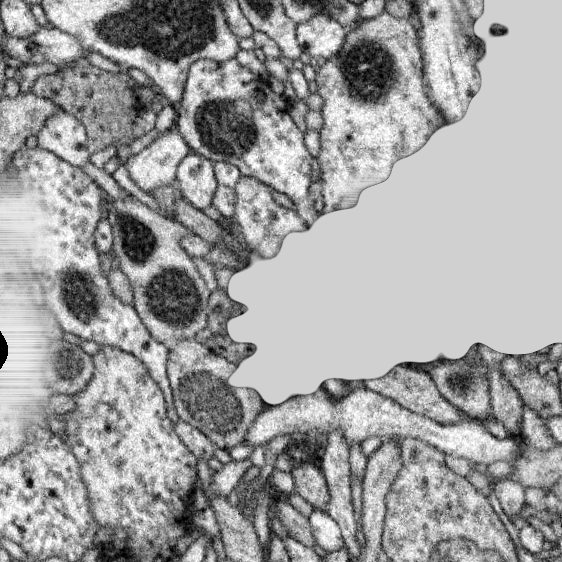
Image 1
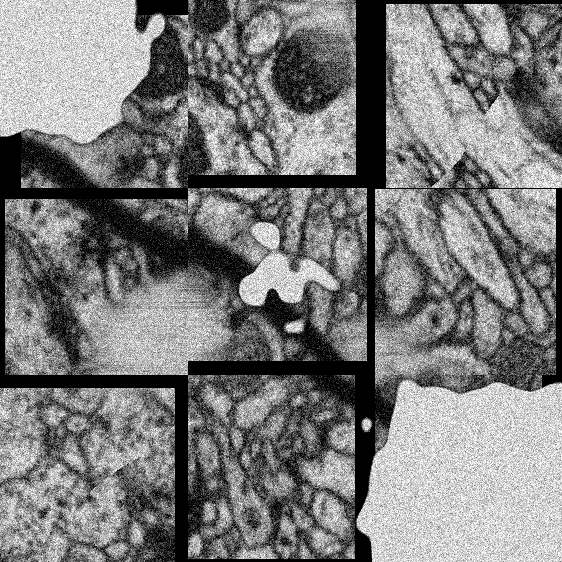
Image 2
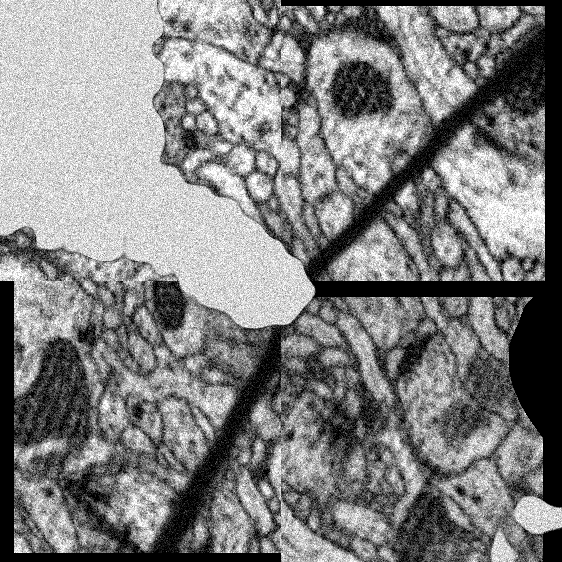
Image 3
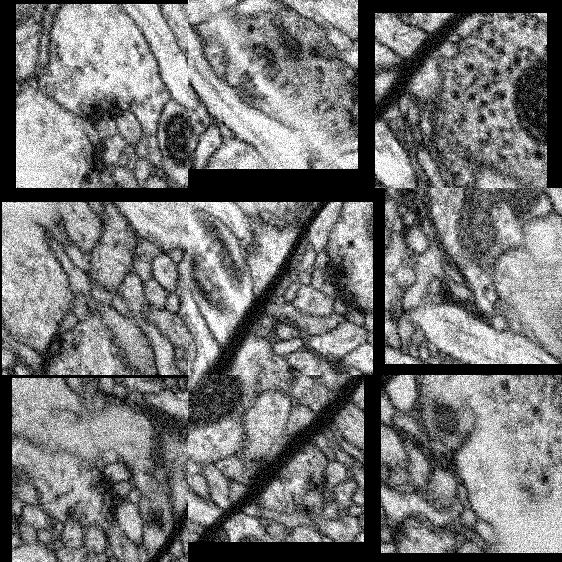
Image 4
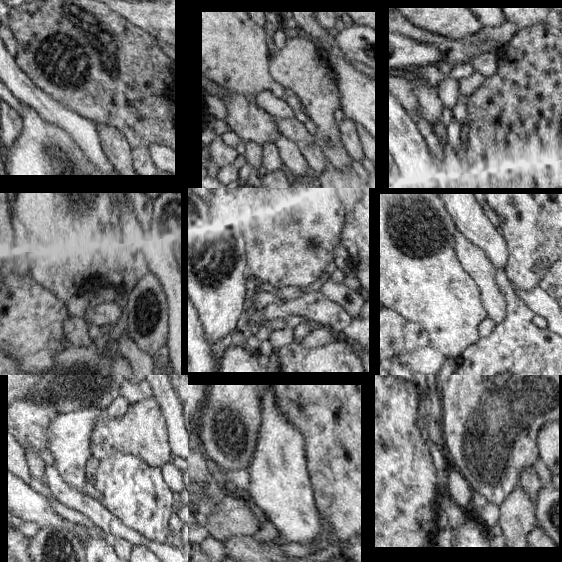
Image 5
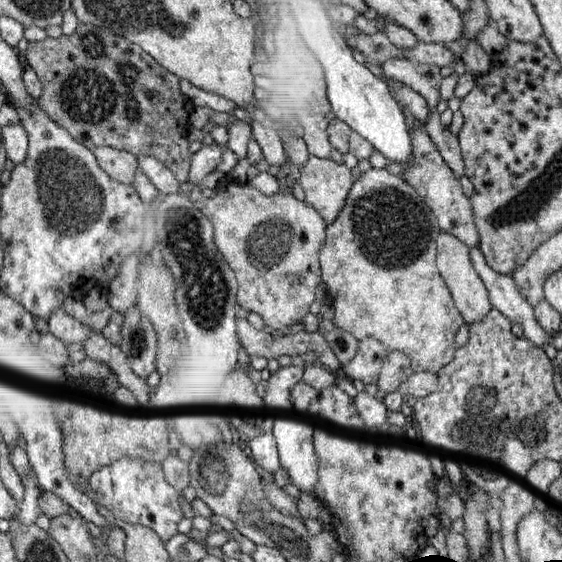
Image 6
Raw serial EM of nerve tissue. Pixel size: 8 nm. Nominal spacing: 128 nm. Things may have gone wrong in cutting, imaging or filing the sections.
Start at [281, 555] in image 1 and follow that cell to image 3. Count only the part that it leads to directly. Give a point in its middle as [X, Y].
[252, 501]

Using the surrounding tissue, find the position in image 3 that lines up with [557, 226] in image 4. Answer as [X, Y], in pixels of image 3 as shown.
[527, 453]

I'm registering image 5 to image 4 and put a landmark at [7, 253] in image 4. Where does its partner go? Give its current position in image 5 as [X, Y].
[428, 273]

